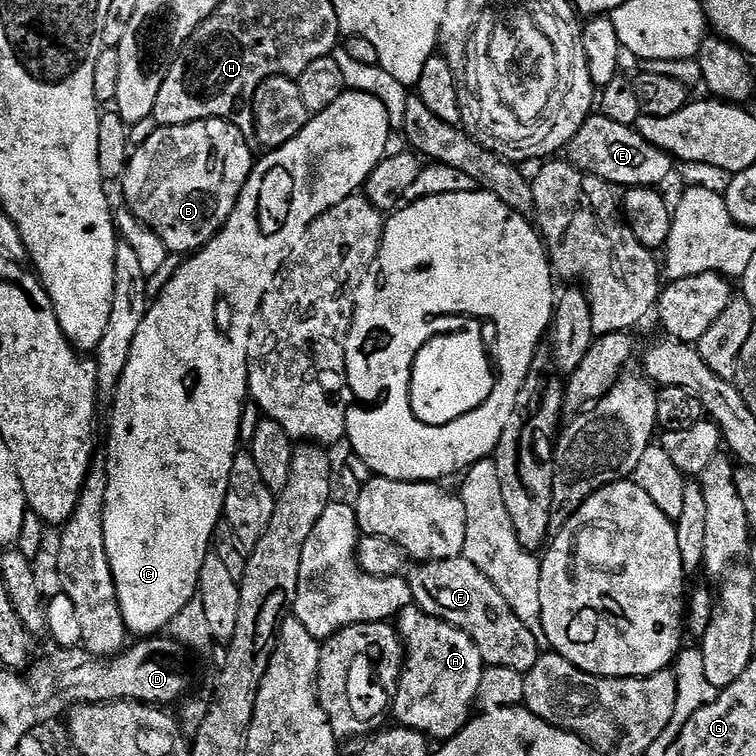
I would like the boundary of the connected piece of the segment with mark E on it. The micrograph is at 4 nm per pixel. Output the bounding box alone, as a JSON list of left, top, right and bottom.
[566,114,674,189]

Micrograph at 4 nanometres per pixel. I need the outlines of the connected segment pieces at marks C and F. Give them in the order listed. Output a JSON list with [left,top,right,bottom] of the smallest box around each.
[[104,90,392,638],[356,535,542,673]]

